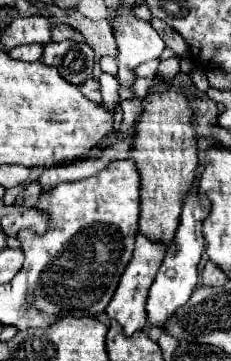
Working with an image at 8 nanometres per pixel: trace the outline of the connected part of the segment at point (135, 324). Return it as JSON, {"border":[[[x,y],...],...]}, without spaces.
{"border":[[[136,235],[136,247],[134,247],[134,255],[128,263],[128,269],[124,269],[122,277],[120,277],[120,285],[112,297],[112,301],[108,303],[108,309],[106,309],[106,315],[114,321],[118,321],[124,329],[124,335],[132,335],[140,329],[144,329],[146,321],[144,321],[144,309],[146,309],[146,297],[148,297],[148,289],[162,265],[162,259],[164,259],[164,253],[166,253],[166,247],[164,245],[158,245],[154,241],[150,241],[148,237],[144,235]]]}

